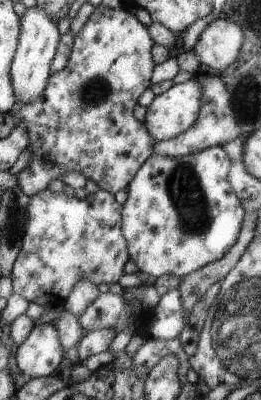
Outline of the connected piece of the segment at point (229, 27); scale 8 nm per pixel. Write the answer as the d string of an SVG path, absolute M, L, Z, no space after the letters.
M222 16L207 25L194 51L198 54L201 63L223 72L236 62L237 57L240 57L242 45L241 27Z

